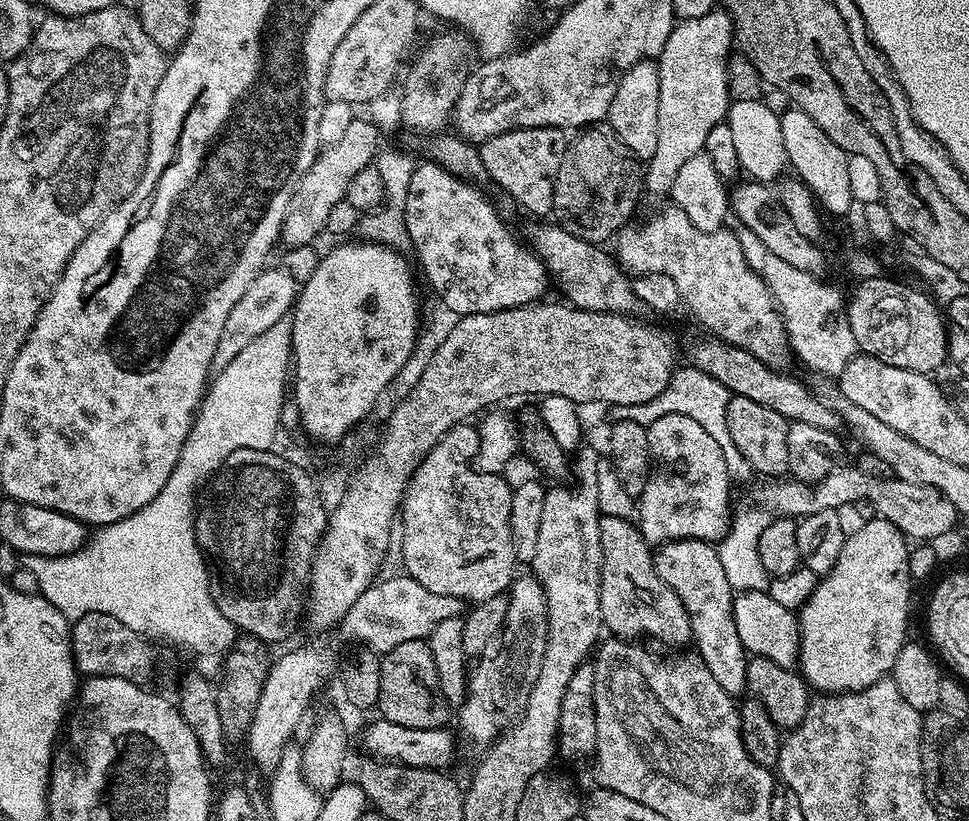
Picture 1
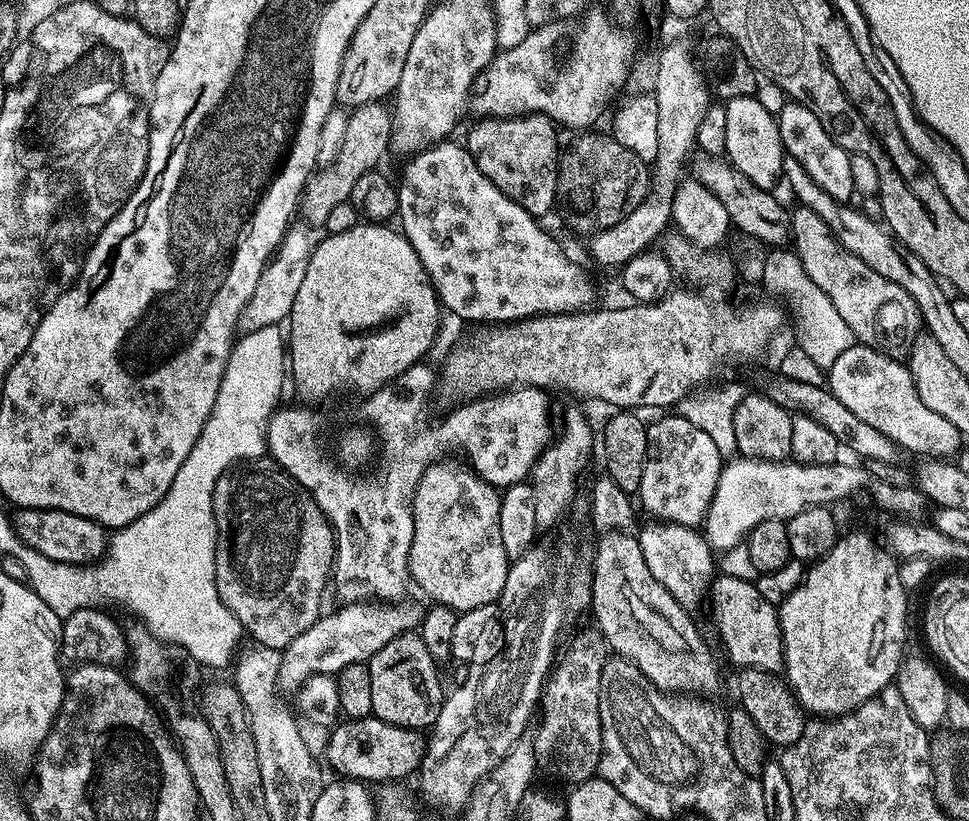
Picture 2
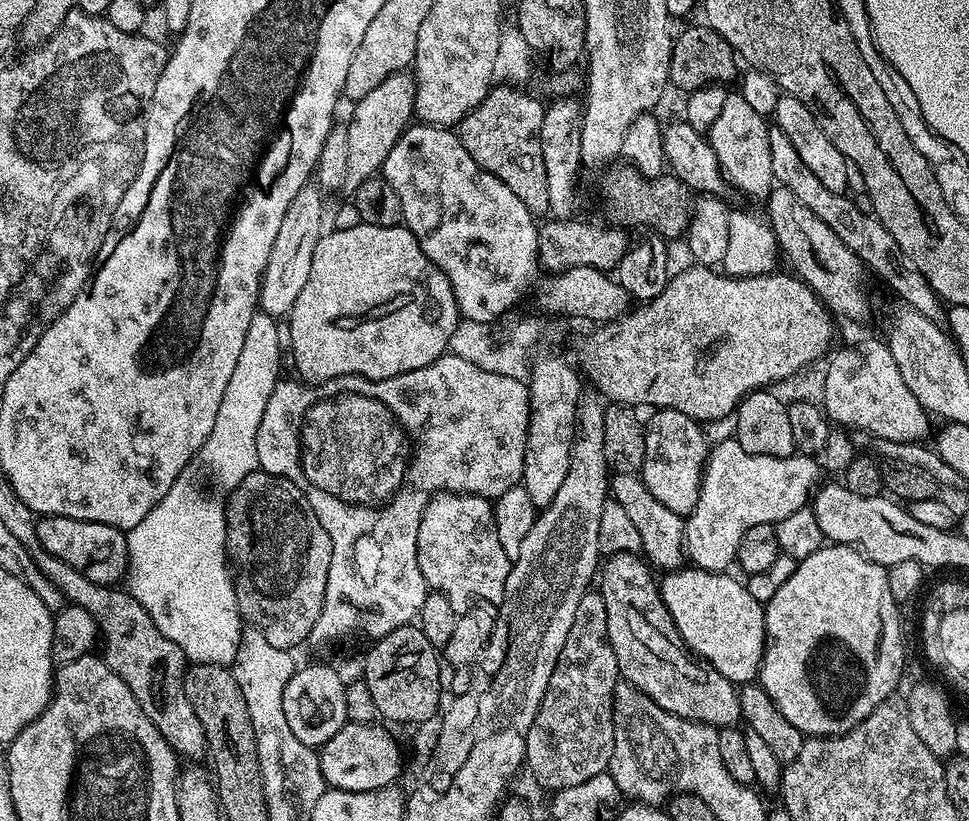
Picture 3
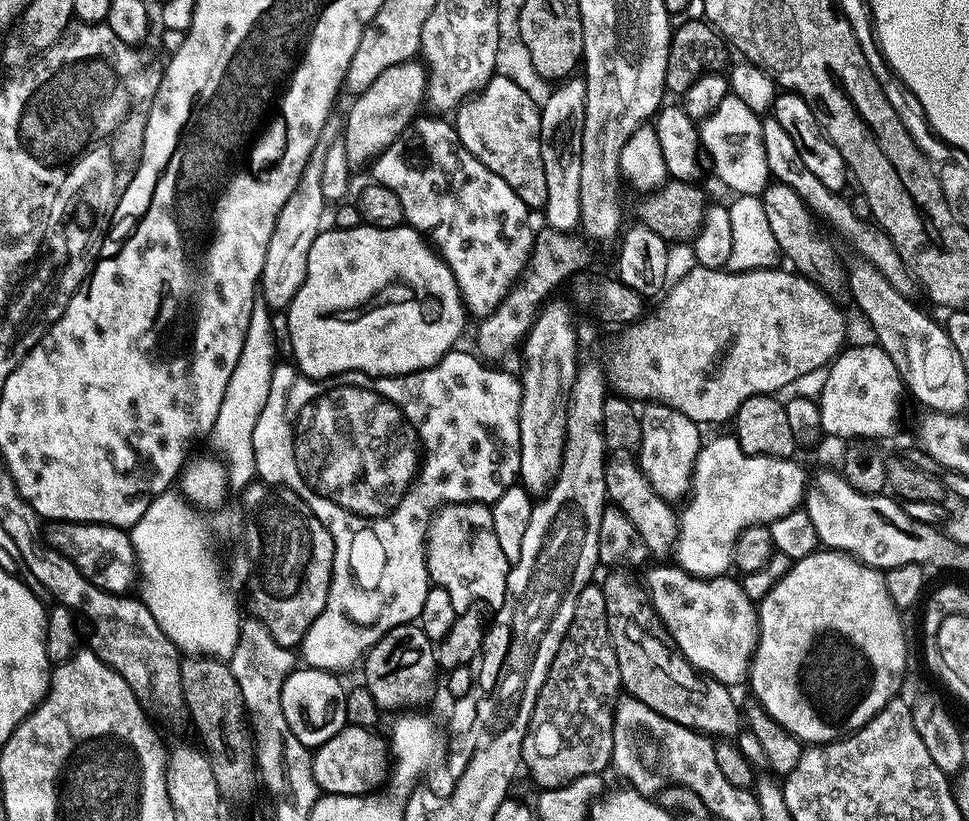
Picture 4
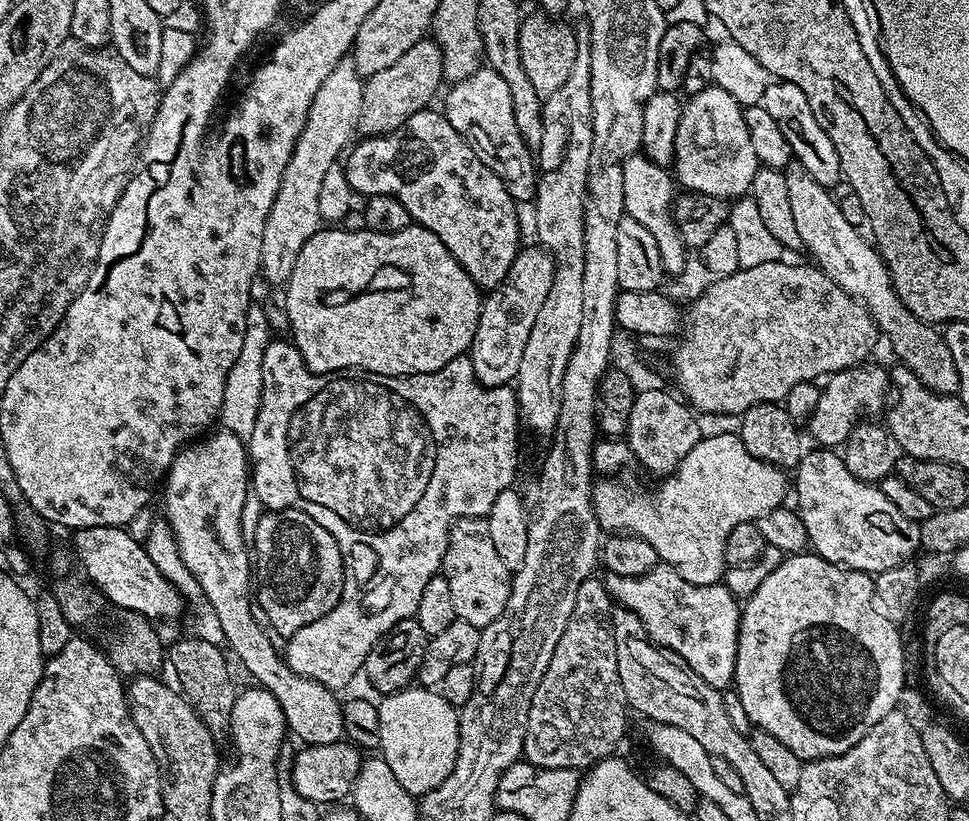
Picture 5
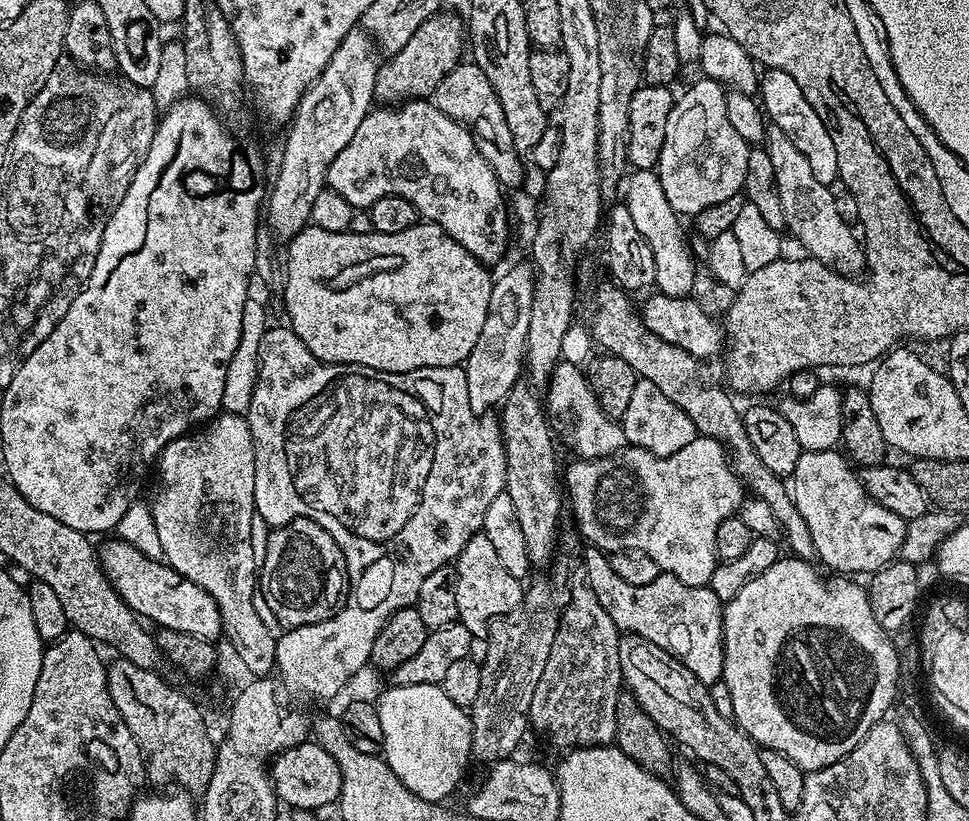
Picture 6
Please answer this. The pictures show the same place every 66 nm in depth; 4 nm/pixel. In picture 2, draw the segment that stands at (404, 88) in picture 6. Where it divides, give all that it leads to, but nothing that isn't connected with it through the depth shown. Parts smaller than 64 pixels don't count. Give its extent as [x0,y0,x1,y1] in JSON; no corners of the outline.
[298,103,393,226]

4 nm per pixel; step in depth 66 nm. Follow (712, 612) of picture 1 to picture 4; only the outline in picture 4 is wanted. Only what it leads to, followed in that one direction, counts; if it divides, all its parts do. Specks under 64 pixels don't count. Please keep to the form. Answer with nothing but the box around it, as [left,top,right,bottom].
[604,452,678,557]

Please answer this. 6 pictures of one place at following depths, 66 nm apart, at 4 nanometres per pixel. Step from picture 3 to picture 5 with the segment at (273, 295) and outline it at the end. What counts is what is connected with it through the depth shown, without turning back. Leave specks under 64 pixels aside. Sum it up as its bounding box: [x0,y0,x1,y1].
[260,58,364,285]

